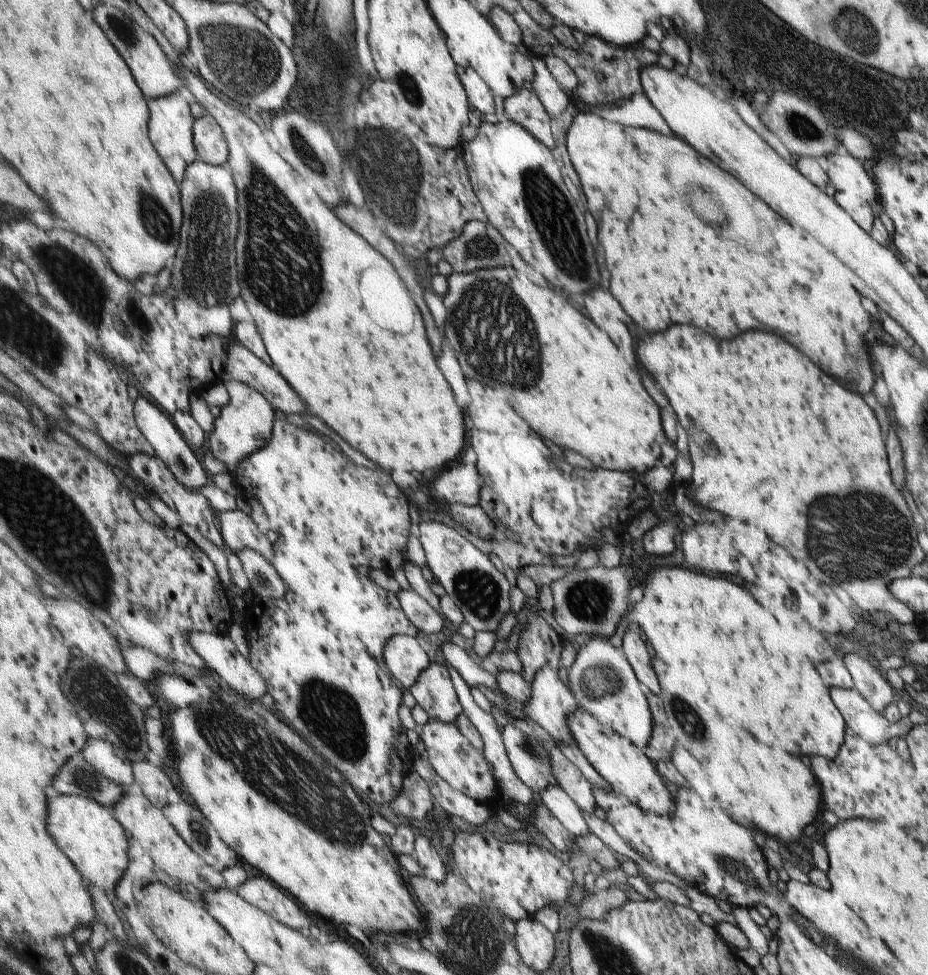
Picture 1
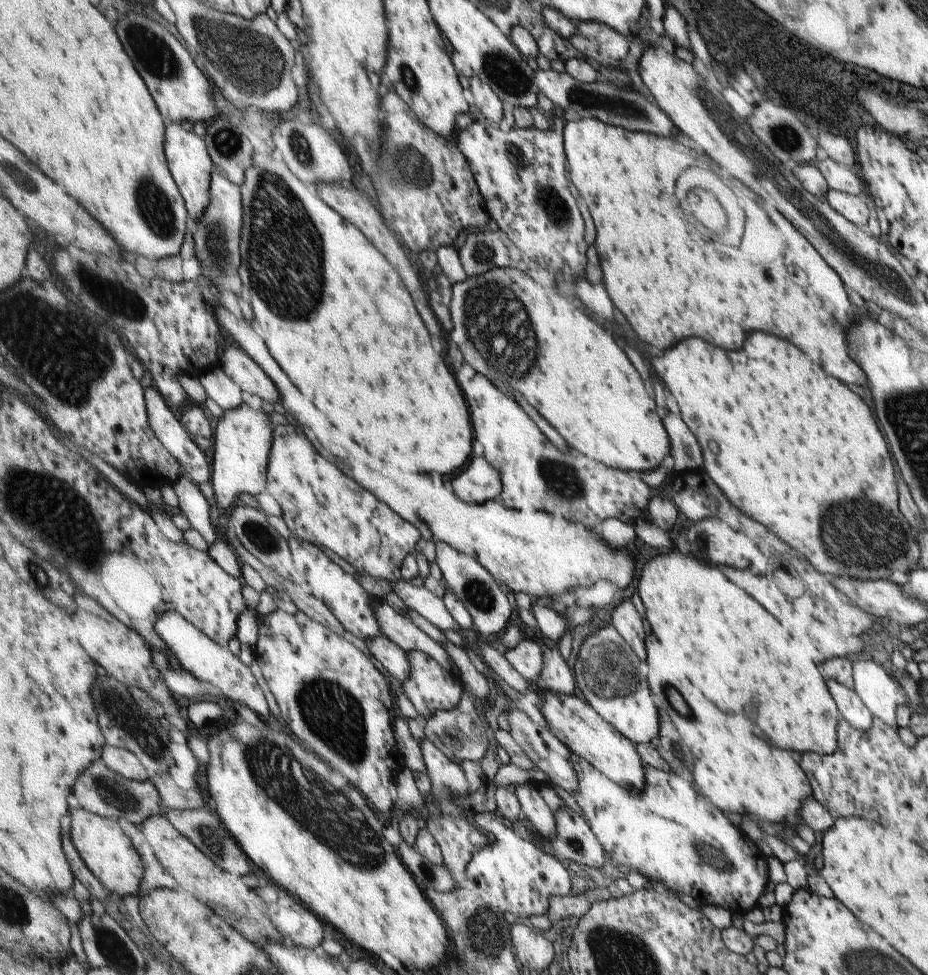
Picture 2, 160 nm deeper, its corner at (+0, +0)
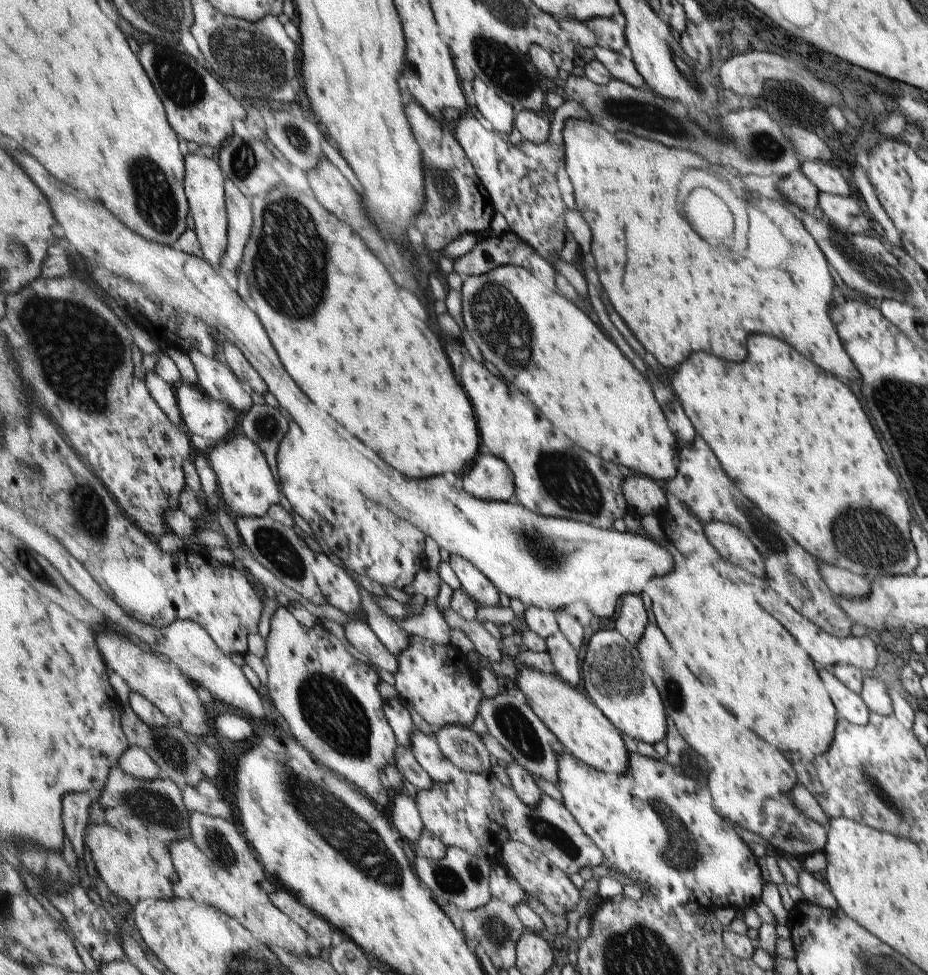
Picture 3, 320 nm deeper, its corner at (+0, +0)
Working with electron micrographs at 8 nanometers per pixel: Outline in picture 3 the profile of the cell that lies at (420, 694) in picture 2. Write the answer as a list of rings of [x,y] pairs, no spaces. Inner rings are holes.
[[[415,635],[410,636],[410,647],[405,648],[398,656],[400,667],[394,688],[399,699],[409,710],[415,710],[435,730],[449,725],[471,726],[475,724],[477,714],[480,714],[480,704],[484,699],[483,690],[479,688],[476,673],[468,663],[461,661],[462,658],[459,649],[452,644],[441,645]]]

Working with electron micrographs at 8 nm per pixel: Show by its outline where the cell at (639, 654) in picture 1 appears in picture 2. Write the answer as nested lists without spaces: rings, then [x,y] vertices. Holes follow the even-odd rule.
[[[624,597],[612,609],[610,624],[616,626],[621,638],[624,638],[624,641],[636,651],[637,658],[643,662],[646,657],[643,622],[629,597]]]

